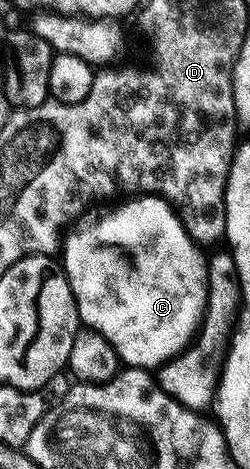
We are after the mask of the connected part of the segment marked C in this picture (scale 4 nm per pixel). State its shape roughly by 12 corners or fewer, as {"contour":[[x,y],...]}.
{"contour":[[135,195],[61,241],[80,322],[155,371],[196,336],[207,257]]}

